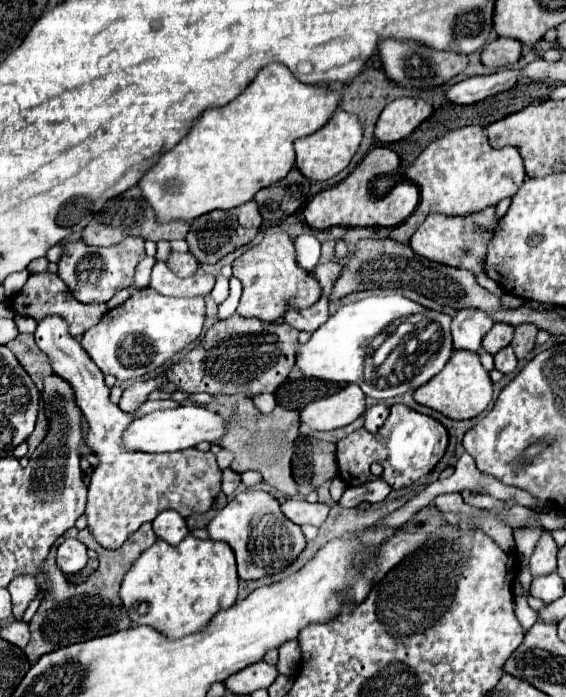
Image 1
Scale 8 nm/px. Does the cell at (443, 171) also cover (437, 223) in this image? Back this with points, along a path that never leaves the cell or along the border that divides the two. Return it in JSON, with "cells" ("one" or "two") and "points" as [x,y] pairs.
{"cells":"two","points":[[409,243],[412,235],[423,224],[429,214],[441,213],[447,216],[470,216],[490,207],[495,207]]}

